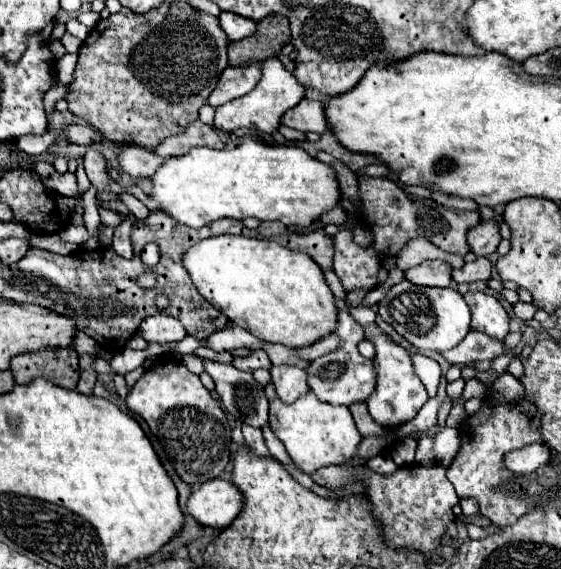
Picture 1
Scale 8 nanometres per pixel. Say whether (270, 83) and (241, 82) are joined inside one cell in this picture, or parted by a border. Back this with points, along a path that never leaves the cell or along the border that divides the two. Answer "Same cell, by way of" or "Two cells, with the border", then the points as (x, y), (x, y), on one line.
Two cells, with the border (216, 107), (222, 106), (231, 100), (241, 98), (241, 96), (245, 96), (253, 88), (256, 88), (259, 80), (261, 80), (263, 61)

